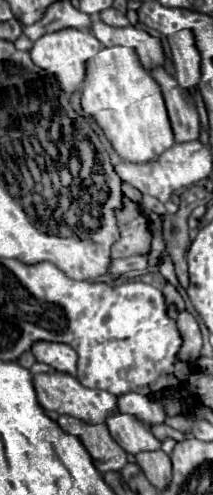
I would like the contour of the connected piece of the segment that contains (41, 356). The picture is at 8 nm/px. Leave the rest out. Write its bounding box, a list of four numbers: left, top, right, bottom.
[32,342,78,376]

